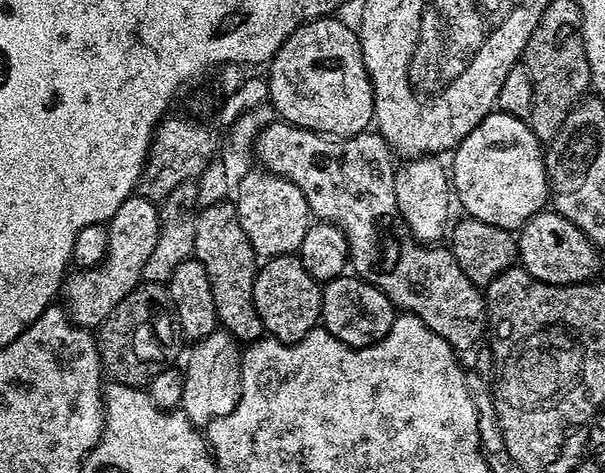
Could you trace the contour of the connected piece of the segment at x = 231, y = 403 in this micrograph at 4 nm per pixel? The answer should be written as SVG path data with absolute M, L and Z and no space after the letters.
M217 329L189 349L186 367L182 371L184 381L179 408L193 426L204 429L214 419L224 418L240 402L242 349L225 329Z

